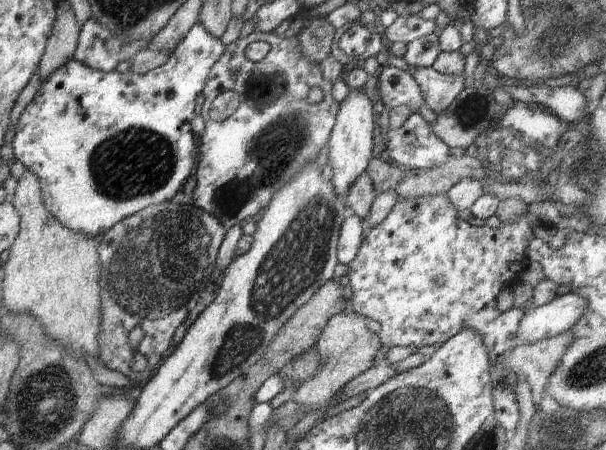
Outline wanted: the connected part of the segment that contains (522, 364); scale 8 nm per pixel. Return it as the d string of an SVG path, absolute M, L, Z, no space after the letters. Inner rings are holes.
M570 329L552 338L520 344L498 357L495 364L525 378L530 385L533 402L539 406L542 398L546 396L545 386L550 375L572 343L573 330Z

